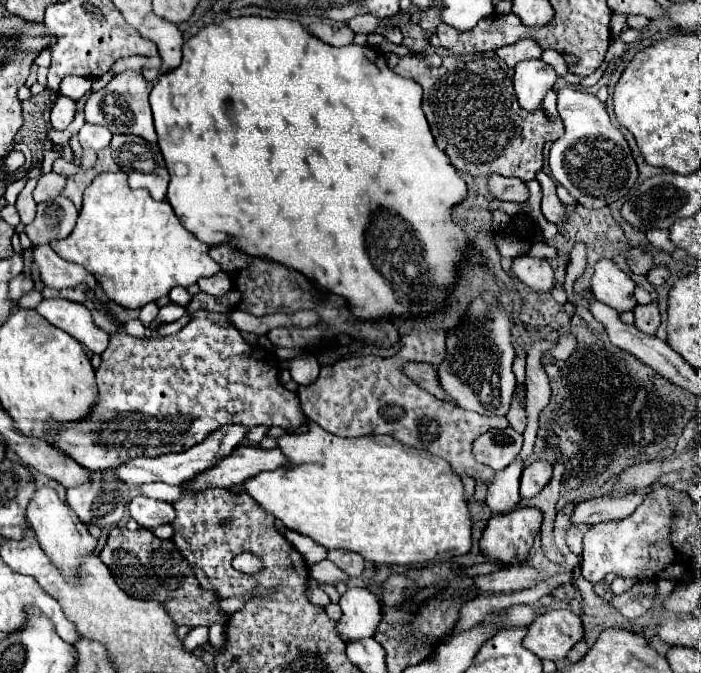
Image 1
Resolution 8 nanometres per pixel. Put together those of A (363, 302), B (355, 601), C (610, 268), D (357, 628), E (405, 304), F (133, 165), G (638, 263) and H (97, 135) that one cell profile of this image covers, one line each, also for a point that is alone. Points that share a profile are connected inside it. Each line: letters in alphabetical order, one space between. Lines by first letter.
A E
B D
C
F
G
H

